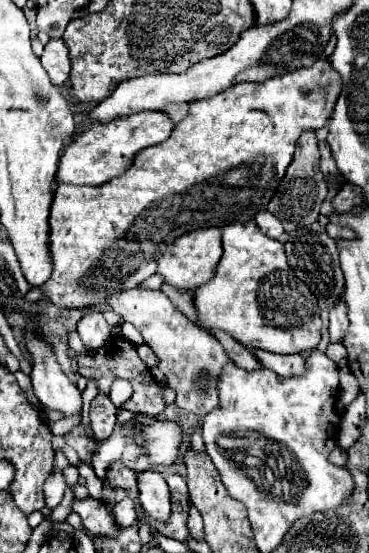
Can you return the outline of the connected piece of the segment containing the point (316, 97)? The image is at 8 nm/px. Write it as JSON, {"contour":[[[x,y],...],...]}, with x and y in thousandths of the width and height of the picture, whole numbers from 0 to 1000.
{"contour":[[[900,60],[881,92],[843,121],[810,121],[713,150],[642,150],[566,179],[518,183],[507,208],[474,226],[453,255],[388,269],[333,316],[285,335],[160,335],[144,353],[133,392],[144,497],[122,519],[79,526],[79,544],[127,537],[160,559],[220,559],[252,548],[285,548],[290,530],[360,523],[425,490],[425,472],[453,450],[463,418],[474,432],[545,410],[604,410],[626,400],[675,400],[702,378],[718,378],[794,288],[810,244],[821,237],[870,233],[902,204],[924,168],[924,139],[886,114],[913,81],[908,67]]]}

